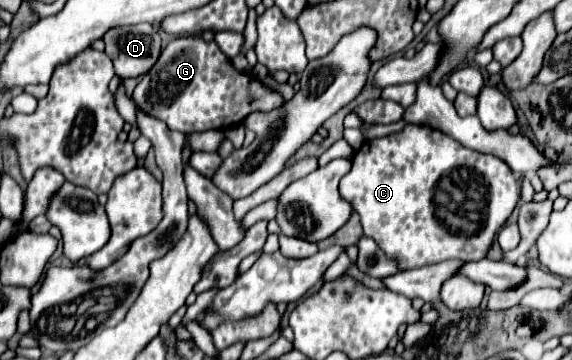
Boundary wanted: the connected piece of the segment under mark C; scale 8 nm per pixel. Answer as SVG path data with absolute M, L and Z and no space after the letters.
M408 123L398 133L362 143L354 155L352 169L340 179L340 195L360 215L364 233L372 237L384 253L396 257L404 271L448 259L484 259L494 235L514 211L520 189L514 173L502 159L472 151L450 135L428 125Z

